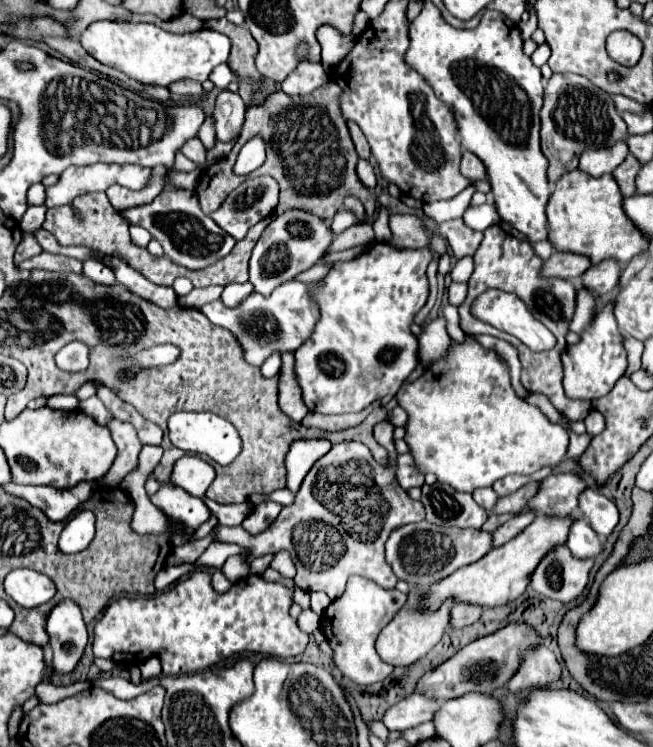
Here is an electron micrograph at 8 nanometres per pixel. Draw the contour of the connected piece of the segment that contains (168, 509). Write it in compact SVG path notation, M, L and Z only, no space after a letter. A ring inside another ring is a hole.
M163 484L157 494L151 496L151 502L167 516L181 520L191 532L195 532L203 522L211 518L209 508L199 498L193 498L183 488L171 484Z

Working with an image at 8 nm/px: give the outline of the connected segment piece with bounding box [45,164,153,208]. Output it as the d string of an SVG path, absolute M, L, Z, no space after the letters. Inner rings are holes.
M93 164L89 168L69 168L67 172L61 174L57 184L47 188L45 206L53 208L53 206L71 204L77 196L91 194L91 192L105 192L113 184L119 184L119 186L125 186L125 188L131 188L131 190L141 190L141 188L145 188L151 182L151 178L153 178L151 172L153 172L151 168L127 166L127 164Z

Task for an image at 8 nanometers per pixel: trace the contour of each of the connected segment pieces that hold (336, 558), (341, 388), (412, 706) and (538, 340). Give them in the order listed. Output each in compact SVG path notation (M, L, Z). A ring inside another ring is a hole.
M389 420L375 426L375 440L389 452L387 468L379 466L369 448L359 442L335 444L305 476L294 503L283 507L279 518L263 534L251 536L243 526L217 526L217 540L235 542L241 548L245 546L253 558L287 550L297 568L295 584L307 592L323 590L331 600L337 600L345 592L349 576L355 574L375 582L381 588L395 588L397 578L385 560L385 542L395 528L421 522L425 512L423 504L411 500L397 482L391 464L397 458L393 430L395 426ZM315 490L321 492L321 500L313 494ZM349 490L355 490L355 496L349 494Z
M371 242L361 256L331 266L321 286L311 292L311 298L319 308L319 320L311 336L295 352L295 378L301 388L303 402L311 412L361 412L373 400L397 394L403 380L419 364L419 342L411 332L411 324L429 296L427 266L431 258L433 254L429 248L395 248L389 242Z
M413 692L411 696L397 702L391 710L387 710L387 718L383 718L383 724L389 730L409 730L423 722L429 722L439 708L441 702L433 700L431 694Z
M485 292L475 300L473 314L497 330L519 338L531 350L539 352L555 346L555 336L527 310L523 300L507 292Z

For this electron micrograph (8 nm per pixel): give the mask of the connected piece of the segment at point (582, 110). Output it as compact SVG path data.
M553 74L545 86L545 104L541 108L541 150L545 158L549 160L549 182L557 182L563 174L571 172L579 164L579 154L585 148L607 148L617 140L623 140L627 134L627 128L623 124L623 118L615 110L613 96L603 92L601 88L595 88L595 84L579 74Z

